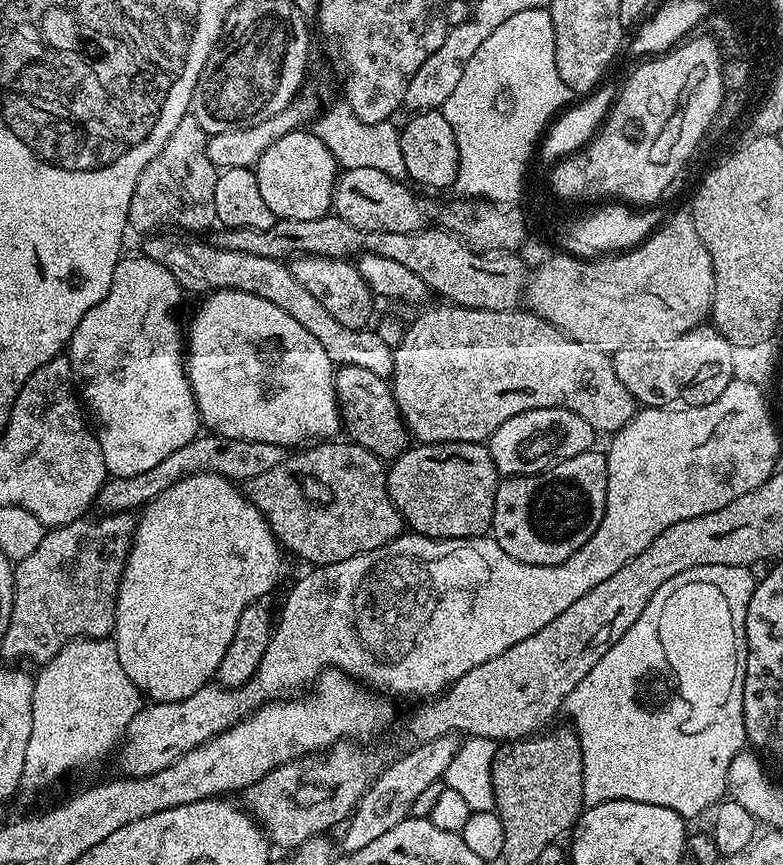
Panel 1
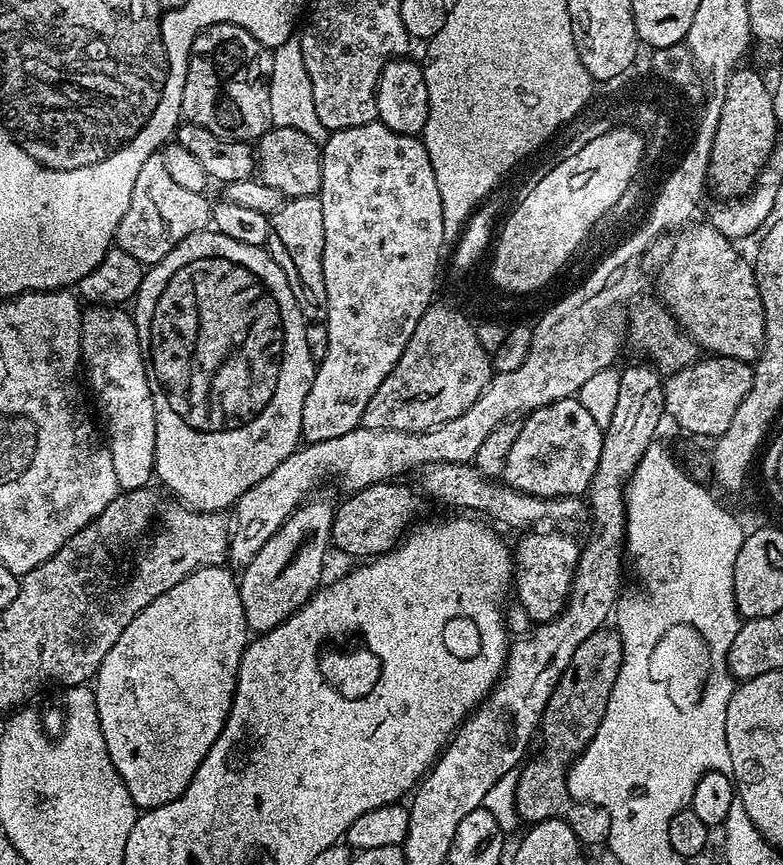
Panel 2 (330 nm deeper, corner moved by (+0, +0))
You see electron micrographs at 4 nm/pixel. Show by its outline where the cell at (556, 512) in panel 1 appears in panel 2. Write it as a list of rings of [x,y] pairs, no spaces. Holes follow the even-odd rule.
[[[532,530],[527,534],[529,536],[524,536],[520,540],[520,545],[515,545],[514,548],[514,596],[520,599],[520,604],[522,607],[528,611],[528,616],[532,619],[532,622],[543,622],[545,620],[553,620],[556,616],[560,615],[561,610],[564,609],[564,603],[568,600],[568,589],[572,586],[572,579],[576,573],[576,564],[580,561],[580,550],[581,545],[579,543],[575,544],[570,537],[567,536],[564,532],[536,532],[540,530]]]

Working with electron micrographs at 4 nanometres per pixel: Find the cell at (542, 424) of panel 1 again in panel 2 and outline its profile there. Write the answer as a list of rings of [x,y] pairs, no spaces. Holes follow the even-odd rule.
[[[579,398],[559,400],[527,413],[520,425],[520,433],[510,446],[510,458],[506,458],[506,470],[502,480],[510,488],[541,498],[580,498],[588,491],[602,454],[604,434],[602,425],[590,418],[590,410],[582,406]]]

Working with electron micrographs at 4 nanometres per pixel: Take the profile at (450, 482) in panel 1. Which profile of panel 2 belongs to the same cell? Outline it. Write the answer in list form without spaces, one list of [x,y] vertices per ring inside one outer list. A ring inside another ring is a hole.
[[[404,482],[371,484],[345,495],[332,513],[331,543],[348,556],[364,556],[360,558],[375,558],[392,551],[404,539],[416,516],[416,496],[400,483]]]

